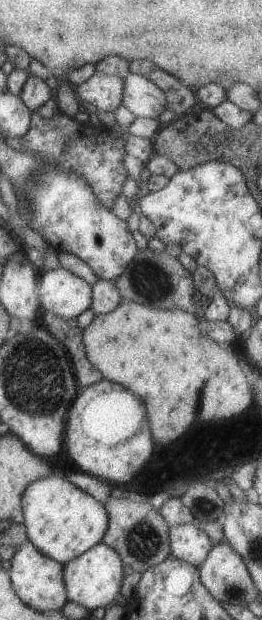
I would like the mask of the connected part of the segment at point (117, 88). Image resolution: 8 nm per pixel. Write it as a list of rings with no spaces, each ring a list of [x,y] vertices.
[[[96,72],[88,81],[77,87],[81,102],[93,104],[98,110],[115,113],[122,105],[124,80]]]

